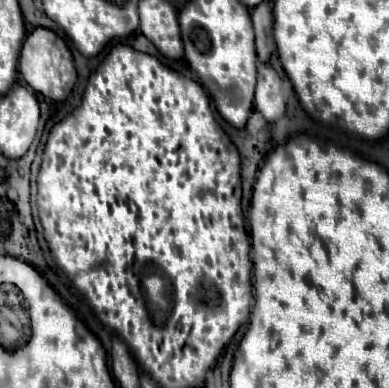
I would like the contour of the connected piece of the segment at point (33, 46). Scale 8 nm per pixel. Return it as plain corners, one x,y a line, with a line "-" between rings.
36,28
32,34
28,34
22,54
20,54
20,74
26,80
26,84
34,88
34,92
56,102
66,100
76,84
74,60
66,42
58,34
46,28

